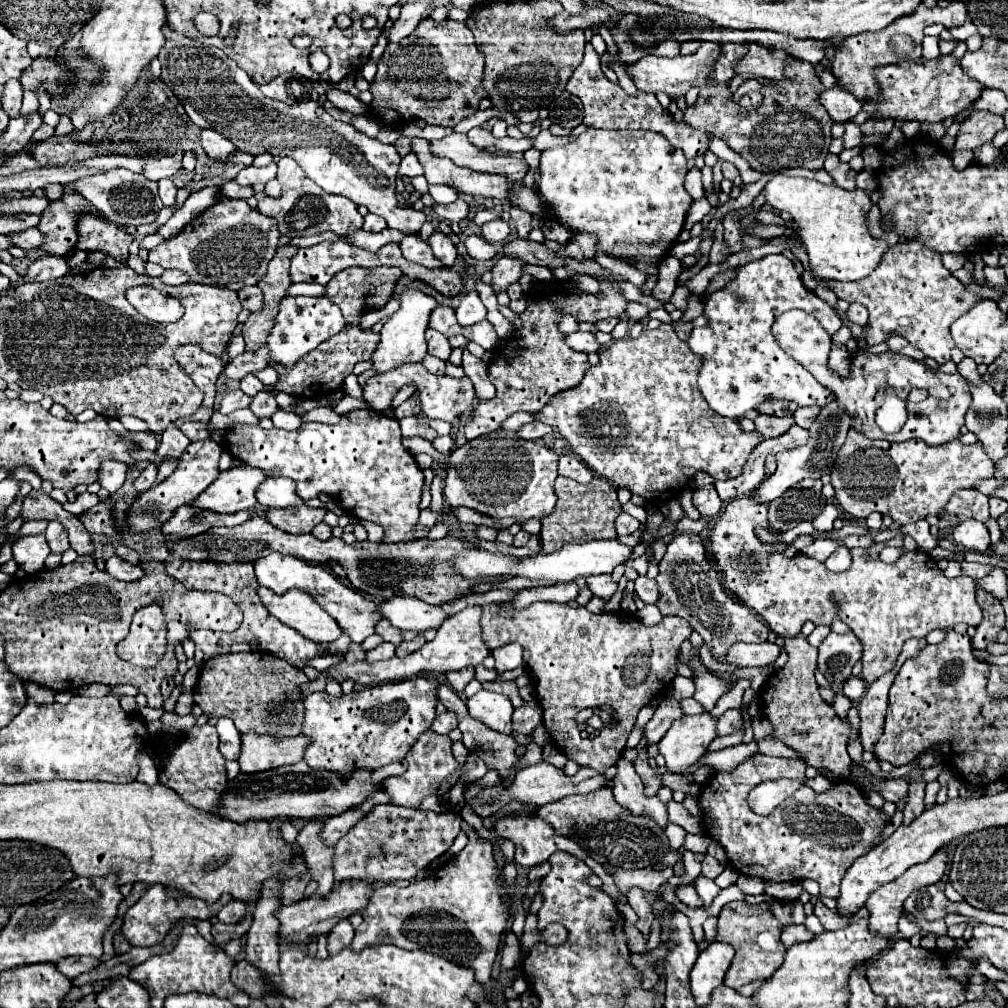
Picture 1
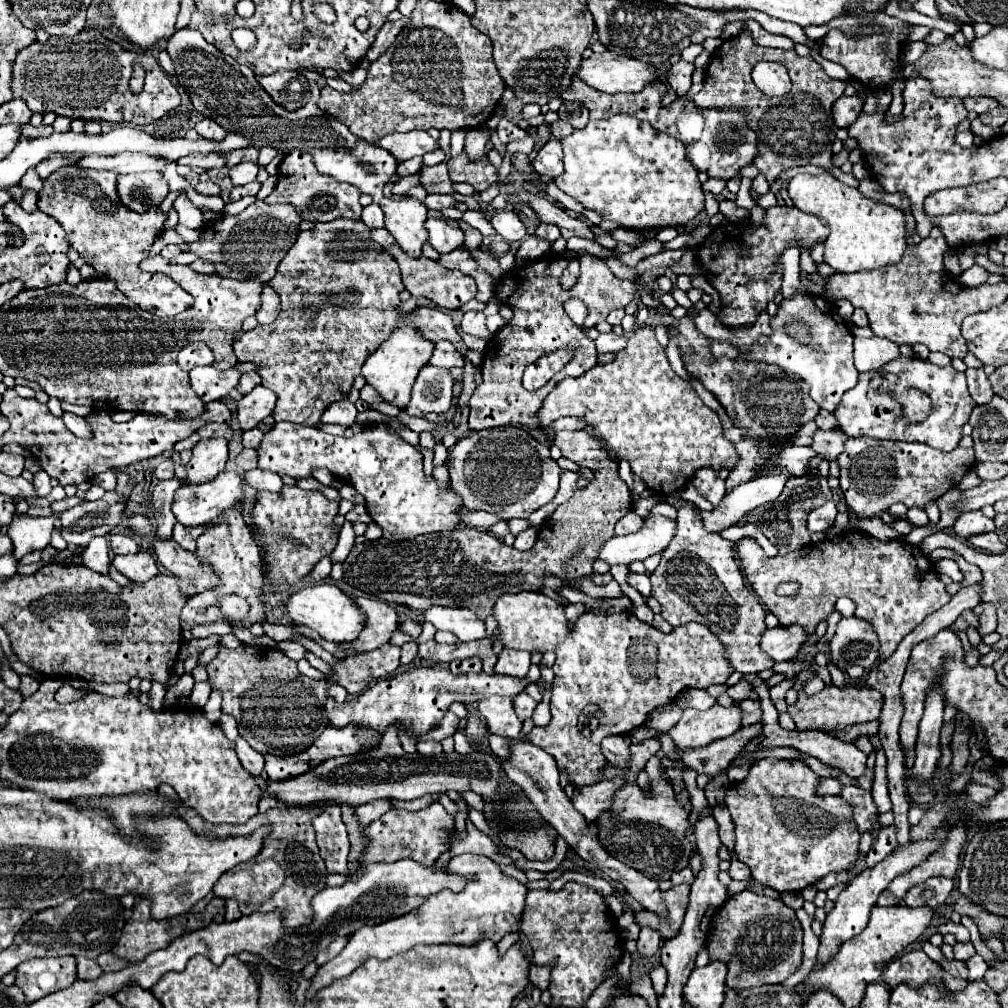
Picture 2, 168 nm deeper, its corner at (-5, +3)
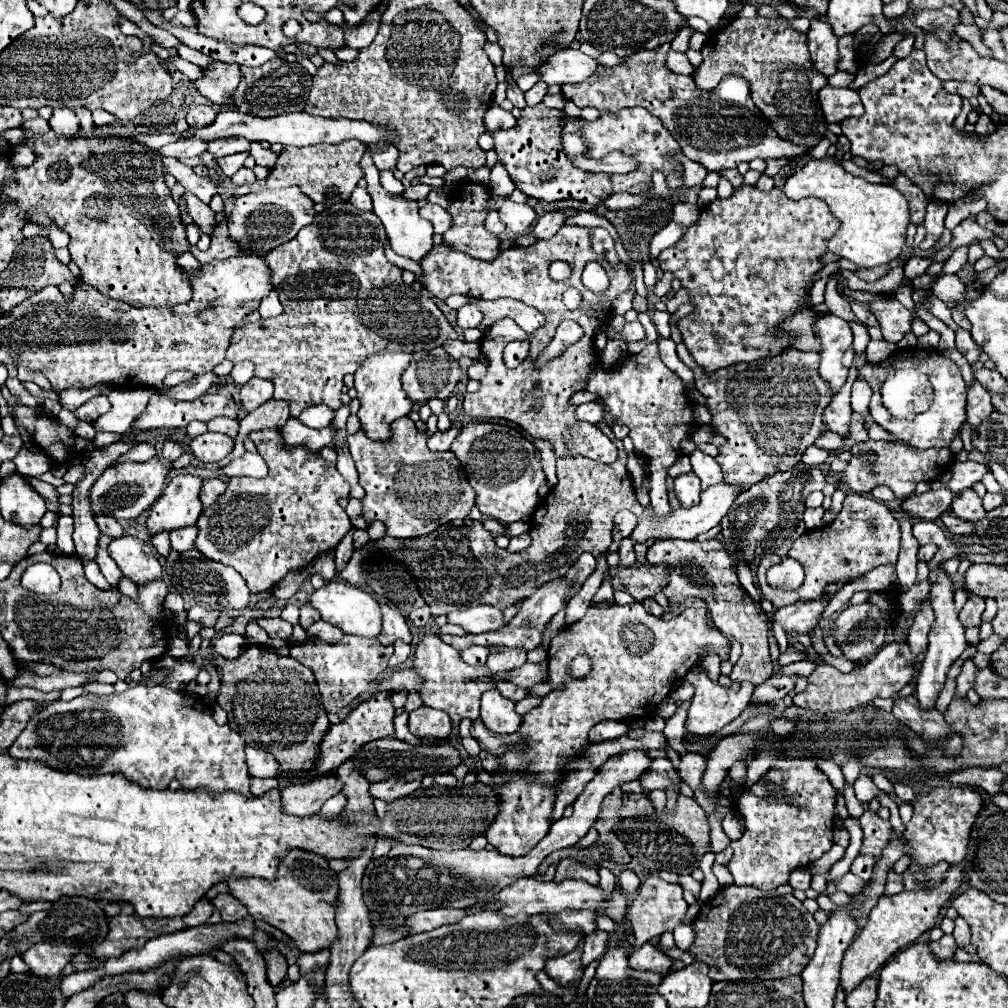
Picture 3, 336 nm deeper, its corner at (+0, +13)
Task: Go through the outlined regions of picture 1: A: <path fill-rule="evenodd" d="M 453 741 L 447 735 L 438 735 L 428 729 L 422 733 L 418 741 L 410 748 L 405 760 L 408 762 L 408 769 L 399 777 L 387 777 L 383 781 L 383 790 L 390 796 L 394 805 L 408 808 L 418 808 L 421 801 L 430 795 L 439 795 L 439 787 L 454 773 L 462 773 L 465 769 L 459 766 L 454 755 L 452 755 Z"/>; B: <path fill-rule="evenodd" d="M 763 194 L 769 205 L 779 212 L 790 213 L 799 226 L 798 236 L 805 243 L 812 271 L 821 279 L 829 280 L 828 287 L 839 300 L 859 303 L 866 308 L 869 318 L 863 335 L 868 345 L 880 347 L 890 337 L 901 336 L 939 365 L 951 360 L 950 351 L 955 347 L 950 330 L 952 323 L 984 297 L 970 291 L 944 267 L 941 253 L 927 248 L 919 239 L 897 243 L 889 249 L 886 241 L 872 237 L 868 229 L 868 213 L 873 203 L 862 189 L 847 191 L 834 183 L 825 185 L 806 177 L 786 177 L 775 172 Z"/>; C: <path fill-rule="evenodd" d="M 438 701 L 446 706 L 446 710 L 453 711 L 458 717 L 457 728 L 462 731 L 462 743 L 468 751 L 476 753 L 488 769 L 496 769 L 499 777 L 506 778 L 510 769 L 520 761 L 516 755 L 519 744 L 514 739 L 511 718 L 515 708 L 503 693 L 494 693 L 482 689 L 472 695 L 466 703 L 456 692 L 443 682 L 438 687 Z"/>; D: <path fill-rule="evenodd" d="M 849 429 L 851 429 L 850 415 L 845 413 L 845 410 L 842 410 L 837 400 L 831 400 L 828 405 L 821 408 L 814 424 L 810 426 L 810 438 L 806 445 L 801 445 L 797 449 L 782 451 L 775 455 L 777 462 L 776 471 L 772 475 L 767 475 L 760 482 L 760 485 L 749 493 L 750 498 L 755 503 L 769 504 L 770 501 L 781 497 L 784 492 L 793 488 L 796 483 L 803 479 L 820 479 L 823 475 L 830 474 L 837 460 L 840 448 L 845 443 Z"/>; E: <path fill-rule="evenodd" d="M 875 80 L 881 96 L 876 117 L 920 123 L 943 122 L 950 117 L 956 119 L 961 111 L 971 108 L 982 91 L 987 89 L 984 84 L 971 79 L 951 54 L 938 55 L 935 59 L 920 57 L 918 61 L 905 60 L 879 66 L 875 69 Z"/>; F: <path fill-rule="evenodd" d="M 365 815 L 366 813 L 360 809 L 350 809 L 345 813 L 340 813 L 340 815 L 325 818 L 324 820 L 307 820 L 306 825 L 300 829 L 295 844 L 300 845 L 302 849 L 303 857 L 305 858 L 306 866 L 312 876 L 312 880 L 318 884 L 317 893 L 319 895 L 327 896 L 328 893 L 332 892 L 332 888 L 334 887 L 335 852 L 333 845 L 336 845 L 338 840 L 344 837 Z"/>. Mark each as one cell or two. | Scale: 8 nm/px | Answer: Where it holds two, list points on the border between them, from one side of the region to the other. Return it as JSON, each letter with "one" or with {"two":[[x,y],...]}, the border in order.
{"A":"one","B":{"two":[[888,248],[881,256],[877,265],[866,276],[853,281],[829,280]]},"C":{"two":[[465,703],[464,705],[471,716],[490,728],[511,734]]},"D":"one","E":"one","F":{"two":[[324,820],[318,835],[327,844],[332,846]]}}

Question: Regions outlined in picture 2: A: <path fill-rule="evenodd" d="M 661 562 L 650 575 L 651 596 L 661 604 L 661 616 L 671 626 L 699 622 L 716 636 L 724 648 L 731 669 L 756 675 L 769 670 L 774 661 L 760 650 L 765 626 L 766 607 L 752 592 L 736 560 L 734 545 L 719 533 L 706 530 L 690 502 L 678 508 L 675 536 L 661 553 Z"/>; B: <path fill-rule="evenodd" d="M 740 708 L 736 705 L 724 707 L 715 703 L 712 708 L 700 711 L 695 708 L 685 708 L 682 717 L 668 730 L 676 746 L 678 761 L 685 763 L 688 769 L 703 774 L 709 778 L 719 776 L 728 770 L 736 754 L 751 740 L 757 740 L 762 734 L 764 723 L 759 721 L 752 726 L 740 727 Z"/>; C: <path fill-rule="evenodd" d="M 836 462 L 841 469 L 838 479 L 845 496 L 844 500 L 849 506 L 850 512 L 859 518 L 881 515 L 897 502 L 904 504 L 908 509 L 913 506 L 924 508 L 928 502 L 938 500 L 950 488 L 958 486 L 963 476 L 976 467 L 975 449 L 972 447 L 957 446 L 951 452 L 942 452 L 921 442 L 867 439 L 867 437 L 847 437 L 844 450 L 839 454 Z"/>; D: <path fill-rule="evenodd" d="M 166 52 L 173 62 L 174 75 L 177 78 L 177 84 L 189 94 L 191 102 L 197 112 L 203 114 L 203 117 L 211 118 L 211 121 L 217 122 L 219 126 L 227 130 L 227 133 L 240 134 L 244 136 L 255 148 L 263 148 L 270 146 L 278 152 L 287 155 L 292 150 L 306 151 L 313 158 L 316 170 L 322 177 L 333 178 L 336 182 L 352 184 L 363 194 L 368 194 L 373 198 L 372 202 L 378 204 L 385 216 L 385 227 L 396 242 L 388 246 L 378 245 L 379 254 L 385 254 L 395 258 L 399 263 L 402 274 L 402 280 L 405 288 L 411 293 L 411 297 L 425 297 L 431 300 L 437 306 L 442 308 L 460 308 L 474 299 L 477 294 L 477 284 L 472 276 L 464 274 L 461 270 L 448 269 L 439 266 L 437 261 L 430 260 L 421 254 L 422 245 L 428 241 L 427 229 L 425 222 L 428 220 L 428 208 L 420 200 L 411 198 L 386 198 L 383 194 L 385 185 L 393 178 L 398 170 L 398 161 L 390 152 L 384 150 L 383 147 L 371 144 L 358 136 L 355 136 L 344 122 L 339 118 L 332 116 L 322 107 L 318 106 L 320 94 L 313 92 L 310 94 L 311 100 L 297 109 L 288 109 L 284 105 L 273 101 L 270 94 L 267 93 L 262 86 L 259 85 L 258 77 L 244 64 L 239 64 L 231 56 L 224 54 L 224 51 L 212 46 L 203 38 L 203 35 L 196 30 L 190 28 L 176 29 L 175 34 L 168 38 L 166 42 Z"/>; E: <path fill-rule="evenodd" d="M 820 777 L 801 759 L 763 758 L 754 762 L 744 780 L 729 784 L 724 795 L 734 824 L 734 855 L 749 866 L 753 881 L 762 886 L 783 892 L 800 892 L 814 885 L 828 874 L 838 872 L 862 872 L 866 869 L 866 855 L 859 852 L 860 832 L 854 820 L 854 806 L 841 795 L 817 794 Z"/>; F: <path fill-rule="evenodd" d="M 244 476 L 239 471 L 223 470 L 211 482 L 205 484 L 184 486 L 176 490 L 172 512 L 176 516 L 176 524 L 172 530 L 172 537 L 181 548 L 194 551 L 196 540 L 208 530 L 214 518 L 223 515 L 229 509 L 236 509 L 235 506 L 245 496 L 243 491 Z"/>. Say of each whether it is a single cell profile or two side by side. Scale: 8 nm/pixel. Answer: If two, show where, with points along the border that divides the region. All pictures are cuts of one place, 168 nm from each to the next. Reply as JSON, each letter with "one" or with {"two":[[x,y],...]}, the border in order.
{"A":"one","B":{"two":[[739,726],[729,735],[715,739],[702,748],[676,749]]},"C":"one","D":{"two":[[396,240],[411,255],[421,255]]},"E":"one","F":{"two":[[176,521],[184,525],[197,525],[207,522],[210,524]]}}

